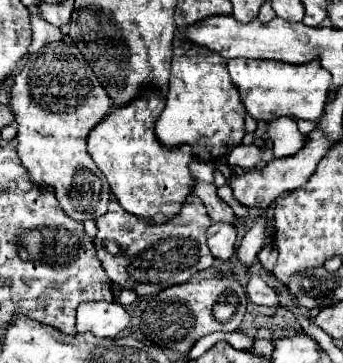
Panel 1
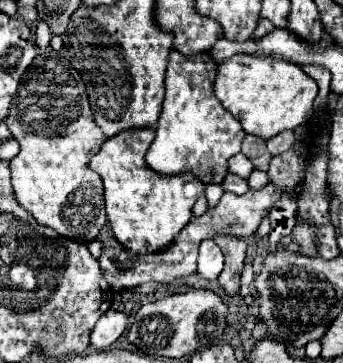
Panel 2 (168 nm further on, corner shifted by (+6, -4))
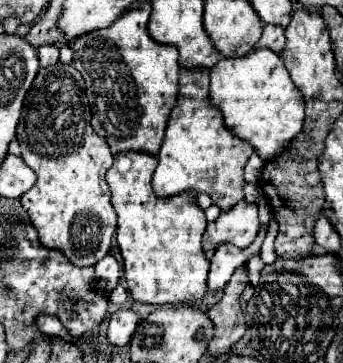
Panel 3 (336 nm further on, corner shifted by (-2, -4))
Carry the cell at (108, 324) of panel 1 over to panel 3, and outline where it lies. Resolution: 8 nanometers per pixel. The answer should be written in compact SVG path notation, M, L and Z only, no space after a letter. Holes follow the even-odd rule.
M116 310L108 324L108 340L114 346L124 346L130 342L136 326L140 322L140 316L134 310Z

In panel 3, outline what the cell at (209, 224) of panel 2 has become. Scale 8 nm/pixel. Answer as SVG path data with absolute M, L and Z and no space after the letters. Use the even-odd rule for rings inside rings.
M240 200L236 206L222 212L218 220L206 226L206 232L202 236L204 256L212 258L214 250L224 242L230 242L238 248L250 246L258 234L258 228L260 228L258 204Z

